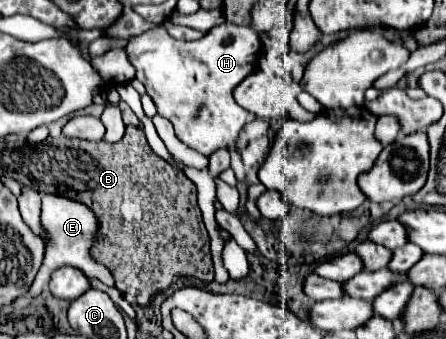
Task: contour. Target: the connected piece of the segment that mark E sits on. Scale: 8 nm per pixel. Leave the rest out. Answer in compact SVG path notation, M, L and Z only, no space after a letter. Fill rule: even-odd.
M46 194L46 196L42 196L42 222L44 222L44 228L48 230L46 256L42 260L42 266L40 266L30 290L24 296L26 302L34 300L44 290L44 286L50 280L50 272L56 270L56 266L66 266L66 264L80 268L88 278L100 278L106 286L114 286L114 278L112 278L110 270L106 266L96 264L96 260L92 260L92 256L90 256L94 234L98 230L98 222L96 222L96 216L92 214L92 210L88 210L80 202L72 202L68 198Z

